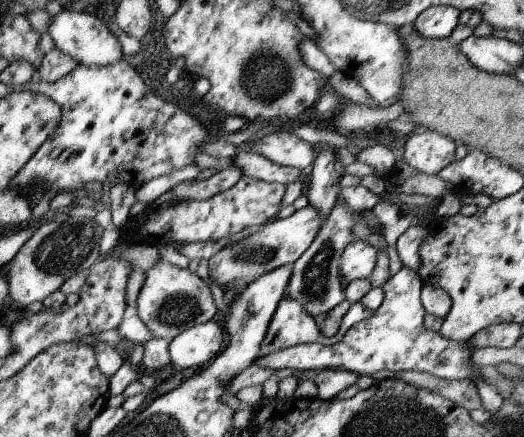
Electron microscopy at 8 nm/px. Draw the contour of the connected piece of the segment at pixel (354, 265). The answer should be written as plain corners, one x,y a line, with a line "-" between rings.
364,239
364,241
352,241
340,255
340,277
350,283
350,281
360,281
368,279
376,263
376,249

